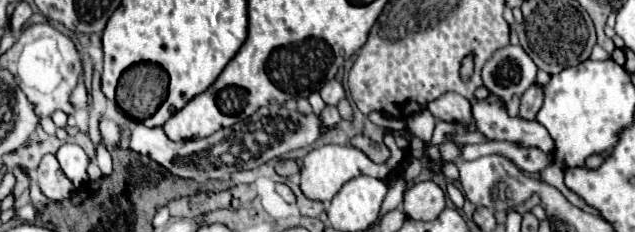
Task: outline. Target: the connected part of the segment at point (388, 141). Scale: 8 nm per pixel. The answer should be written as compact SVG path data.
M385 135L385 145L391 149L391 157L385 165L377 165L373 163L371 159L367 159L367 155L355 147L345 147L345 145L323 145L323 147L317 147L313 151L309 151L303 159L303 165L301 165L301 191L313 199L313 201L331 201L339 191L341 187L351 181L353 177L359 177L359 175L371 175L371 177L377 177L377 179L387 179L389 177L389 167L403 167L405 163L405 151L397 147L393 135Z

